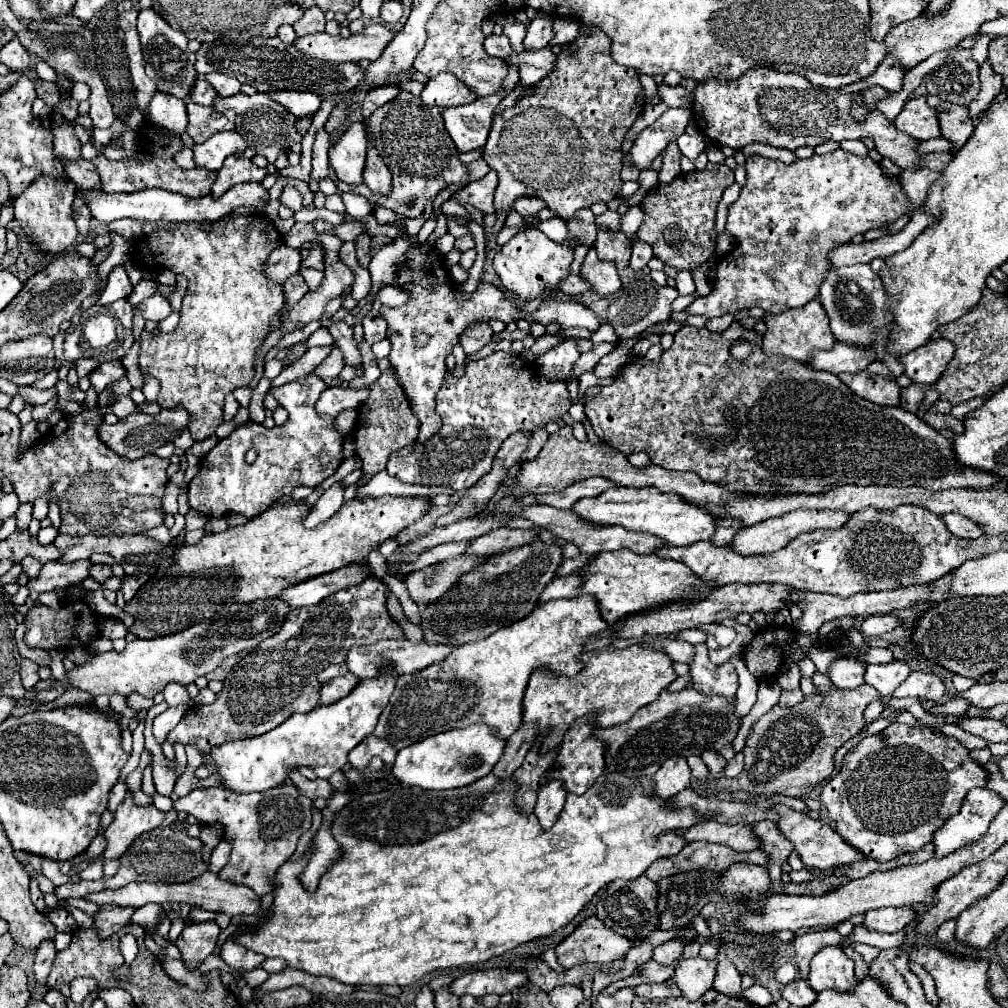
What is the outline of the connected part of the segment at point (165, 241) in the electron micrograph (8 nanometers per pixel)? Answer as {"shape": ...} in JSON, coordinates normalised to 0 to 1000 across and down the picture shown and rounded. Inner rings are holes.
{"shape":[[[239,213],[209,221],[207,229],[203,229],[199,221],[178,221],[166,227],[152,227],[146,235],[142,235],[142,241],[132,243],[134,263],[146,267],[160,263],[162,267],[170,267],[176,273],[184,273],[188,279],[178,322],[166,332],[148,332],[142,328],[138,362],[144,372],[152,372],[160,380],[156,396],[160,404],[182,402],[191,412],[188,428],[193,438],[209,434],[221,420],[223,392],[235,384],[245,384],[251,376],[253,348],[267,330],[267,318],[283,303],[279,283],[265,279],[261,273],[261,261],[265,259],[267,251],[279,243],[279,239],[279,231],[271,225],[269,217],[261,213]]]}

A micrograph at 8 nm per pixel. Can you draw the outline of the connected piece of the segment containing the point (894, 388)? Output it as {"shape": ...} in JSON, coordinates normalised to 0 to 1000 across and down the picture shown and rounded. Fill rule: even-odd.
{"shape":[[[876,358],[864,360],[858,368],[844,372],[834,370],[832,376],[852,394],[866,398],[868,402],[892,402],[894,398],[894,384],[890,382],[888,374],[880,366]]]}

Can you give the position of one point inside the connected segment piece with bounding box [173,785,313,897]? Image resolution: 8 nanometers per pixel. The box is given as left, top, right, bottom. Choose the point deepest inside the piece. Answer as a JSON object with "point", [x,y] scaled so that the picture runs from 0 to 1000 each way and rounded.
{"point":[262,821]}

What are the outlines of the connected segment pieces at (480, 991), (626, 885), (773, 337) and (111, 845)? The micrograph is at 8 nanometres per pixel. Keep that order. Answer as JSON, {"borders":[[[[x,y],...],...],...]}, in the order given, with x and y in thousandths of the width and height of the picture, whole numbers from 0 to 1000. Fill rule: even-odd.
{"borders":[[[[483,961],[483,963],[465,963],[453,969],[447,975],[447,983],[457,989],[459,985],[467,985],[469,989],[481,989],[485,985],[501,987],[511,979],[523,973],[521,965],[513,965],[509,961]]],[[[636,868],[632,874],[608,874],[596,886],[592,886],[592,910],[610,926],[636,934],[654,922],[654,904],[652,904],[652,878]]],[[[807,297],[807,299],[803,299],[803,303],[783,307],[773,313],[761,311],[757,314],[757,318],[761,322],[761,330],[757,332],[757,348],[761,352],[779,352],[779,354],[787,354],[787,356],[799,360],[801,354],[809,346],[824,346],[828,342],[828,334],[822,326],[822,314],[820,314],[816,303],[813,301],[813,297]]],[[[126,785],[122,797],[114,805],[112,816],[106,820],[106,842],[102,846],[104,852],[118,852],[126,840],[138,830],[142,824],[150,824],[160,818],[168,818],[176,813],[176,807],[162,807],[156,805],[154,799],[136,799],[132,787]]]]}

